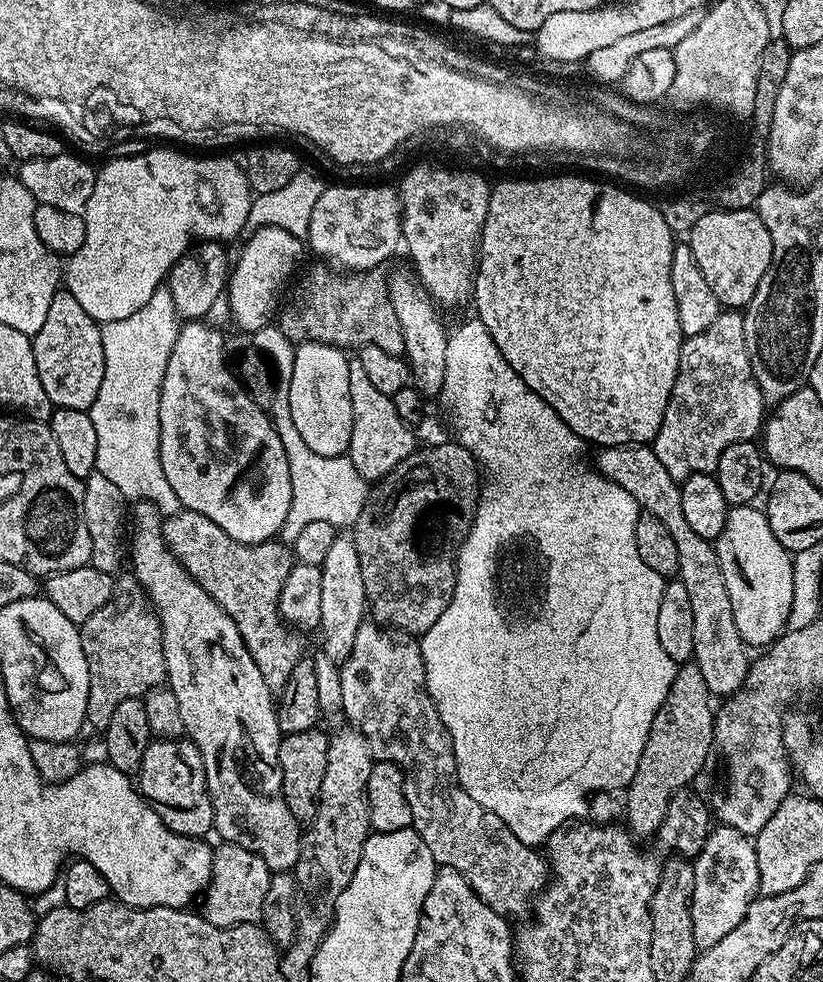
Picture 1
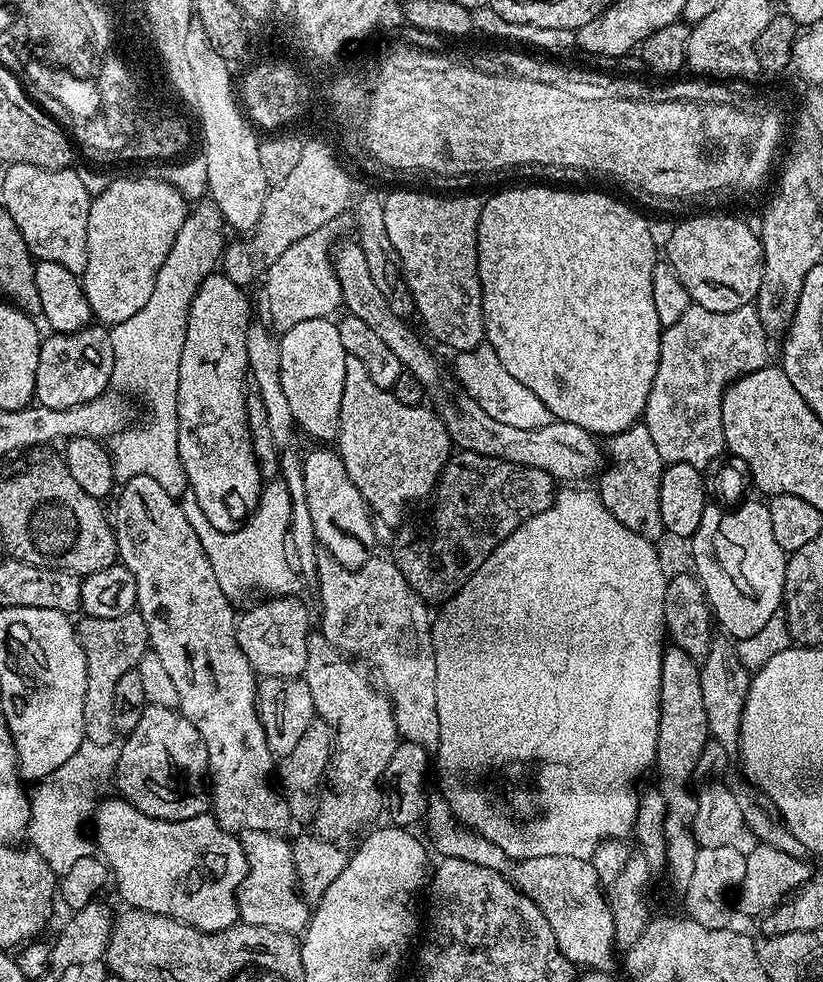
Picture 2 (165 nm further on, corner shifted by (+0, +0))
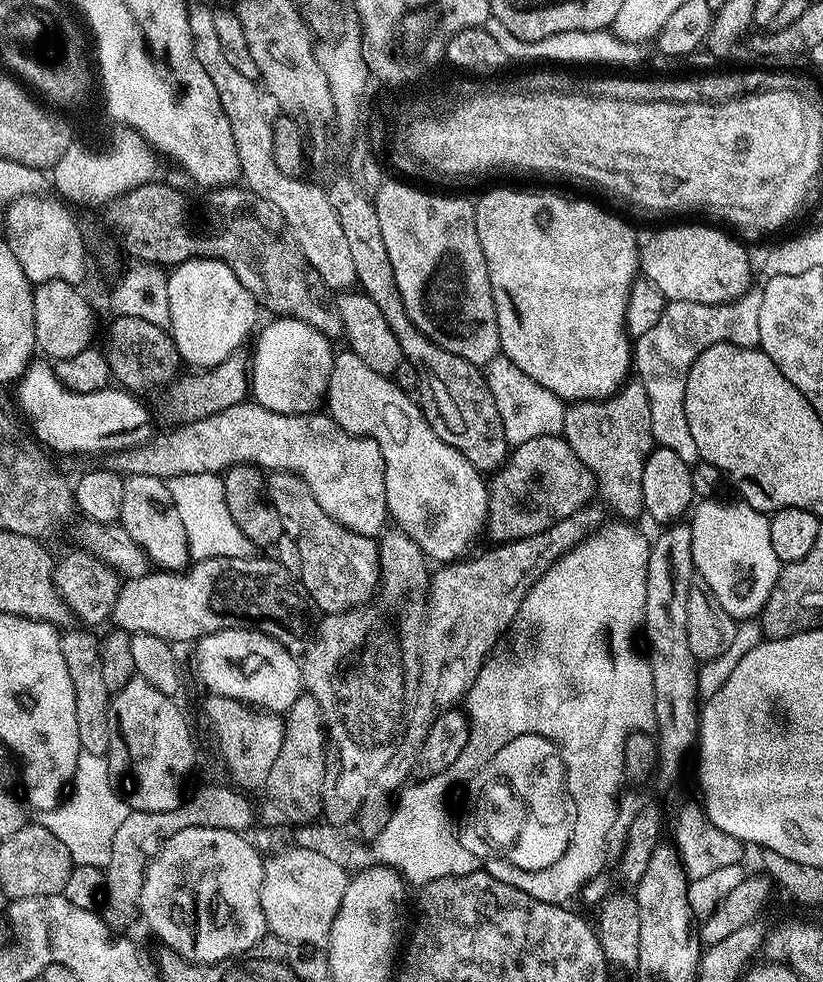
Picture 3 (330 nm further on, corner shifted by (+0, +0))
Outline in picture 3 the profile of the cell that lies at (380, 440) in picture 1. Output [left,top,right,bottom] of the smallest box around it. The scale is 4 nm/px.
[326,350,488,566]

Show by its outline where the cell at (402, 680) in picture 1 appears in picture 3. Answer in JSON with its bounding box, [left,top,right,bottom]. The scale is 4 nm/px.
[266,471,380,614]

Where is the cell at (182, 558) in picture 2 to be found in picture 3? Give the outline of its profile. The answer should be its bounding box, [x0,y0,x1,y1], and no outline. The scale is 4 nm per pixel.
[118,476,189,572]

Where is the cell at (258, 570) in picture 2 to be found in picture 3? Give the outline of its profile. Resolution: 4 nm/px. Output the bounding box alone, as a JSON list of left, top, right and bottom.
[167,472,254,561]

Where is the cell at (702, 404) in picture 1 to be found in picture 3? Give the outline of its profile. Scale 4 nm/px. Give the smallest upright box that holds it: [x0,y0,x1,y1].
[634,290,762,466]

